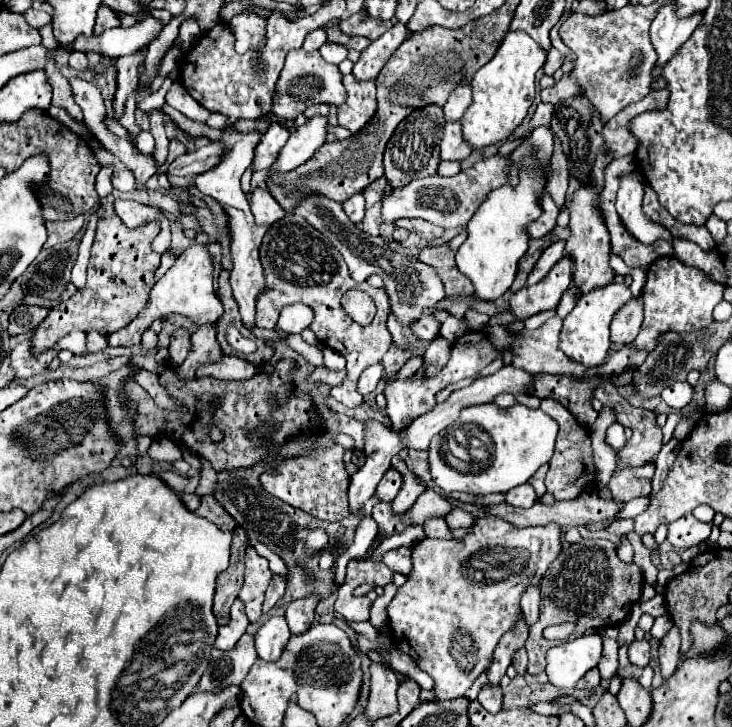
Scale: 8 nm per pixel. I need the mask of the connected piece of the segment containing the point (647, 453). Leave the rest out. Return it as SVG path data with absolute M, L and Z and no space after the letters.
M610 380L606 384L600 384L598 388L594 388L592 396L598 398L602 404L612 406L618 414L618 422L634 430L630 442L618 452L618 462L616 462L618 468L640 466L660 452L662 428L656 424L654 412L630 406L616 392L616 388L614 388L614 384L610 384Z

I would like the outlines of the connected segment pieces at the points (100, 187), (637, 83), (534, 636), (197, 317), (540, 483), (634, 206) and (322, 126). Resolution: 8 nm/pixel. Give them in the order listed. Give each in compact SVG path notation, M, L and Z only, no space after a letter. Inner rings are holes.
M102 166L98 178L96 178L96 192L100 198L106 198L112 192L112 182L110 182L110 170L106 166Z
M654 2L650 6L626 4L620 10L608 10L600 16L574 12L562 24L560 36L564 44L576 54L576 64L570 76L564 76L552 88L542 90L542 102L556 104L584 90L584 96L600 112L602 124L606 124L628 104L640 102L650 92L652 70L658 60L658 54L654 52L648 36L648 28L656 16L656 8L658 4Z
M594 538L594 540L580 540L574 544L564 542L564 550L560 552L558 560L552 562L550 570L542 580L542 604L540 604L540 618L530 628L526 650L528 650L528 674L540 674L546 668L546 650L550 642L542 636L542 630L552 624L560 622L578 622L572 638L582 636L590 628L608 628L620 626L626 616L630 614L632 606L640 600L644 586L642 570L630 562L622 562L616 556L616 546L610 540Z
M196 242L196 244L188 246L176 258L174 266L152 288L146 308L126 328L122 328L118 332L112 332L108 336L108 344L110 346L134 346L134 344L140 344L142 332L148 330L148 326L154 320L158 320L160 316L174 314L174 312L190 316L198 326L212 324L224 314L222 302L220 302L218 294L214 292L214 260L212 260L212 254L208 250L208 244L204 244L204 242Z
M544 464L542 468L538 468L538 472L530 478L530 484L534 486L534 490L536 490L538 496L542 496L542 494L546 492L546 486L544 486L544 476L546 476L546 472L548 472L548 464Z
M624 174L620 178L620 190L616 198L616 210L628 228L628 232L644 244L652 244L660 238L672 240L674 237L664 226L652 222L642 212L642 198L644 198L644 182L634 174Z
M314 116L306 120L296 132L292 132L290 140L282 148L272 168L278 172L298 168L308 158L312 158L312 154L326 142L326 136L328 136L328 116Z

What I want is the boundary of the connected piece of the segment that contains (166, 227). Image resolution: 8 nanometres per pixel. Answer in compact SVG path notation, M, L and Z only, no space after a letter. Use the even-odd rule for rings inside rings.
M166 216L162 218L160 226L162 226L162 230L160 230L160 234L154 238L152 250L158 252L158 254L166 254L166 250L170 248L170 222L168 222Z

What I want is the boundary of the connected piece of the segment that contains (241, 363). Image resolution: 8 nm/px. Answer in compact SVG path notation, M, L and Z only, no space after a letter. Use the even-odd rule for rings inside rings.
M224 356L220 362L198 368L196 376L214 376L220 380L248 380L256 376L260 368L256 364L246 364L246 360L238 356Z

